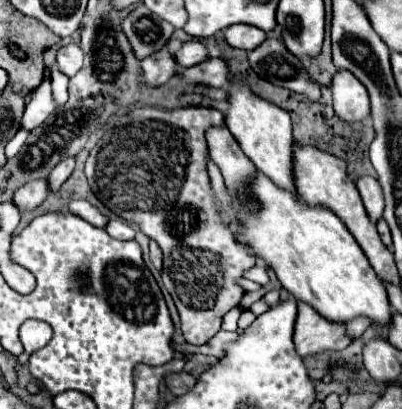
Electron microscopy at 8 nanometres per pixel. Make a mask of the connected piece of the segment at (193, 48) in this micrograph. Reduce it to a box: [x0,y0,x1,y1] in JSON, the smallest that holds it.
[174,40,208,68]

